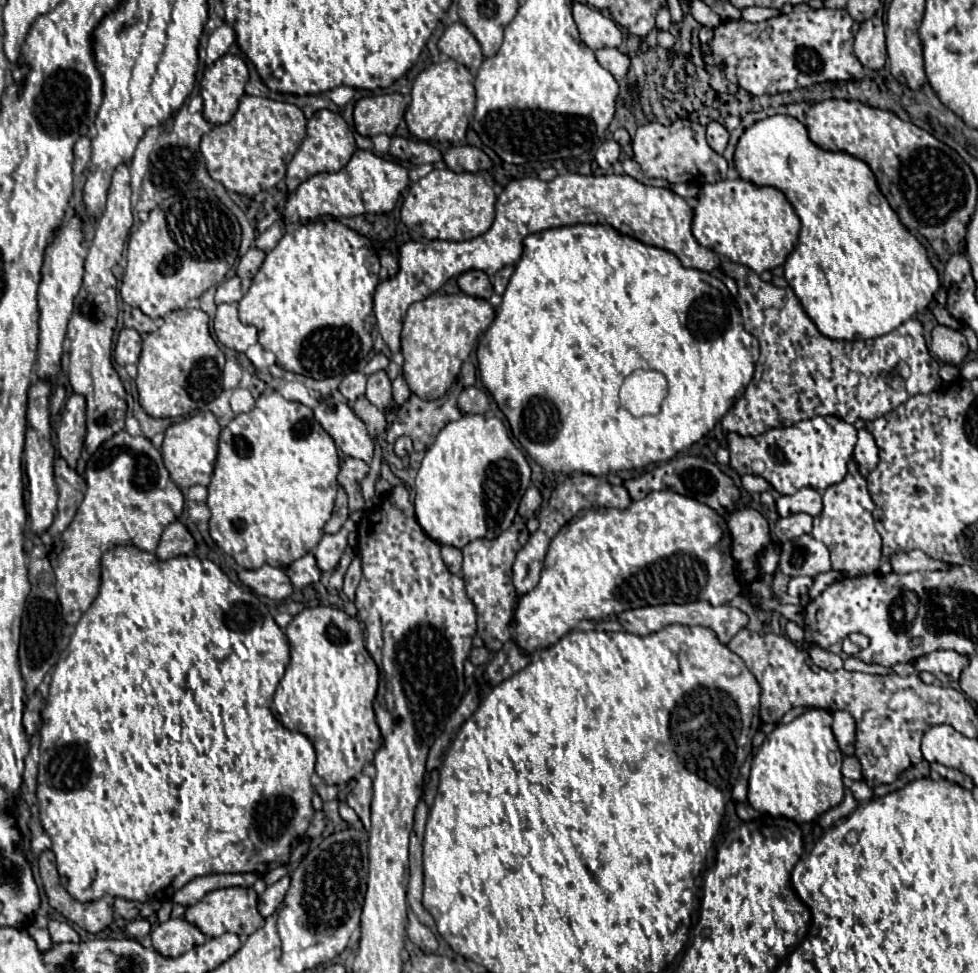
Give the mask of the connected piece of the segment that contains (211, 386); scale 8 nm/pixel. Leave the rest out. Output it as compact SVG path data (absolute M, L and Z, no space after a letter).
M177 309L169 313L163 321L165 323L157 331L149 333L143 339L143 351L137 363L139 375L135 379L139 405L151 417L181 417L193 411L203 411L207 403L211 403L215 397L221 395L219 381L225 365L225 355L221 353L221 349L217 347L217 343L209 333L209 325L207 325L209 317L201 309Z

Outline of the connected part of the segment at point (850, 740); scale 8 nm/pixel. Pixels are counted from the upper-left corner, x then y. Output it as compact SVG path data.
M833 711L833 733L839 743L839 749L843 755L853 755L855 753L855 721L847 711Z

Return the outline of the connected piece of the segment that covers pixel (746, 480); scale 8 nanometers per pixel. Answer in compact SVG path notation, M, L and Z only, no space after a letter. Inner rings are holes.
M743 475L741 483L743 483L743 489L747 489L749 493L755 493L757 487L769 487L769 483L757 475Z

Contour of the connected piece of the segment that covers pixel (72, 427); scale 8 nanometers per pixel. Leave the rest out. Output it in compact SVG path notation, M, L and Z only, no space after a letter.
M73 393L65 403L65 409L61 411L57 429L57 450L71 467L75 467L79 461L83 441L85 441L85 397Z

